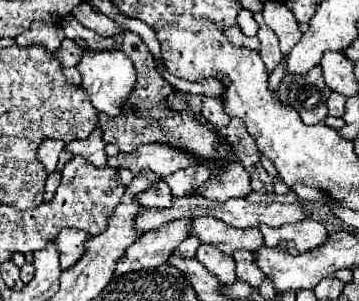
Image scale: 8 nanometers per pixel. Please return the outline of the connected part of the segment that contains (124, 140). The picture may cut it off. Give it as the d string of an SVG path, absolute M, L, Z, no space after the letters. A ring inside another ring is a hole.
M68 16L62 22L62 28L64 28L66 38L70 38L70 40L82 38L92 52L122 50L134 62L136 86L130 92L130 100L124 102L122 112L116 118L110 118L108 114L98 112L98 128L102 128L102 140L106 144L118 146L120 152L134 152L142 144L162 142L166 146L174 146L178 150L186 150L186 152L194 154L194 158L198 158L200 164L210 168L210 176L218 176L226 162L234 162L236 148L226 138L222 138L218 132L214 132L206 122L200 122L196 118L196 114L190 110L190 106L186 102L186 92L176 90L172 84L168 84L158 74L154 56L138 34L120 32L116 36L100 36L98 32L84 28L74 16Z

